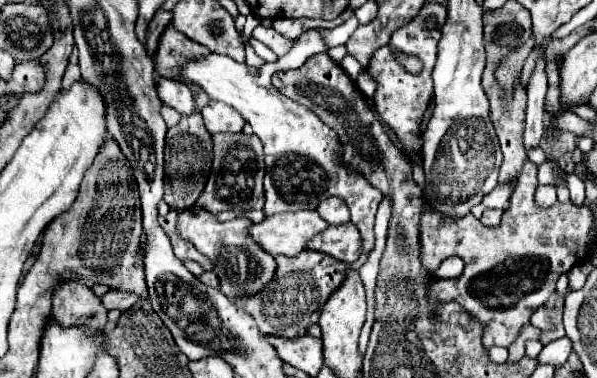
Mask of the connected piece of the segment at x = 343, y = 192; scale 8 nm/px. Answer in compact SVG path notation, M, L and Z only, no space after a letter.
M305 30L285 56L277 58L275 62L263 64L261 68L239 64L239 62L235 62L229 56L209 54L205 58L199 58L199 60L193 60L193 62L185 64L181 74L189 82L201 86L209 94L211 100L219 100L219 102L225 102L225 104L233 106L251 124L253 132L263 142L263 148L265 148L265 168L267 168L267 172L265 172L265 206L263 206L265 216L273 216L273 214L281 214L281 212L297 212L297 210L315 210L321 200L325 200L329 196L337 196L337 198L345 200L345 204L351 210L351 220L359 228L361 242L363 242L361 244L361 254L369 254L375 248L373 226L375 226L377 206L383 200L383 194L375 186L371 186L371 182L359 170L351 170L351 168L343 166L343 180L341 180L339 170L341 170L341 160L343 160L343 156L341 156L343 154L341 152L343 144L337 138L337 134L333 130L329 130L329 126L325 126L315 112L311 112L309 108L293 102L291 98L287 98L283 94L279 94L273 88L273 84L271 84L271 76L277 70L291 70L291 68L303 66L307 58L311 58L315 54L321 54L321 52L327 52L327 50L329 48L325 46L325 42L323 42L323 38L319 36L317 30Z

